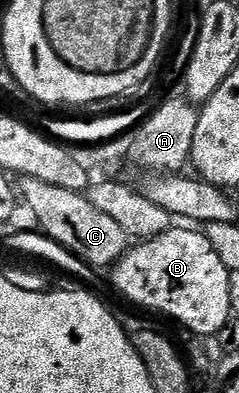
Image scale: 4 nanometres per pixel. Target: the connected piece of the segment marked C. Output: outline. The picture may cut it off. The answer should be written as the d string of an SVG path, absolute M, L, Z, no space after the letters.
M23 177L18 183L18 195L23 206L25 203L32 210L37 223L35 226L43 234L92 267L115 268L117 261L130 249L130 237L126 229L122 229L122 225L118 225L107 213L94 209L87 194L58 189L58 185L38 181L38 177Z

